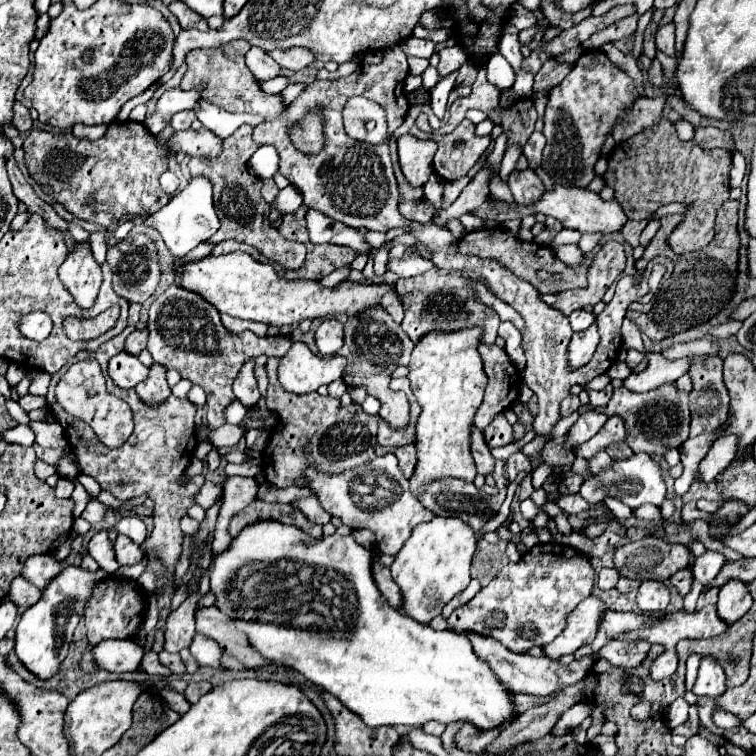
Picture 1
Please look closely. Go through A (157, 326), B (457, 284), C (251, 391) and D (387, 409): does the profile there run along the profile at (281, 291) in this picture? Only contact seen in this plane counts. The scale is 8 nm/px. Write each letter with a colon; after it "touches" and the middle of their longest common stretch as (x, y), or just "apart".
A: touches (202, 297)
B: touches (400, 292)
C: apart
D: touches (363, 313)

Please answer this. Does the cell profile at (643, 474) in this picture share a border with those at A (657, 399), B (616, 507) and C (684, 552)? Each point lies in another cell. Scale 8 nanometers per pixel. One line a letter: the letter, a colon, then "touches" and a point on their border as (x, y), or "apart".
A: touches (643, 452)
B: touches (614, 498)
C: apart

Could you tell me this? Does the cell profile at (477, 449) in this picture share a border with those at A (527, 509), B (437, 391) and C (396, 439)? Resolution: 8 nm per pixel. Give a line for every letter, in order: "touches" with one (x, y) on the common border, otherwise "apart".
A: apart
B: touches (470, 450)
C: apart

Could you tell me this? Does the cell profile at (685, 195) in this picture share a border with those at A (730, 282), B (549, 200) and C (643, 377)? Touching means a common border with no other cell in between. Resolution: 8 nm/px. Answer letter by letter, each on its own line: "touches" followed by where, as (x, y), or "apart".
A: touches (705, 245)
B: touches (621, 208)
C: apart

